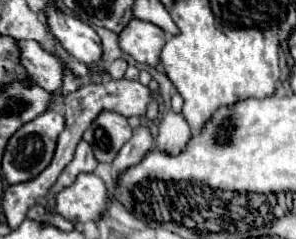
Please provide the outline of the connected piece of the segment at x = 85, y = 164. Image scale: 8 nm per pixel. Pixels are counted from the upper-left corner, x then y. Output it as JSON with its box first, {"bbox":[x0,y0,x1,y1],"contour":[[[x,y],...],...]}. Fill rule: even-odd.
{"bbox":[49,141,97,209],"contour":[[[79,141],[77,149],[75,149],[75,155],[71,159],[71,163],[63,169],[63,173],[59,175],[57,183],[53,185],[53,193],[49,193],[49,209],[53,209],[53,195],[57,195],[55,191],[59,191],[61,187],[67,187],[69,183],[73,183],[73,179],[79,175],[79,173],[89,173],[97,167],[97,159],[93,155],[93,149],[89,147],[87,141]]]}

